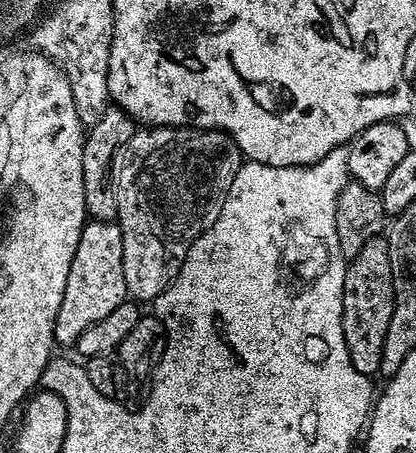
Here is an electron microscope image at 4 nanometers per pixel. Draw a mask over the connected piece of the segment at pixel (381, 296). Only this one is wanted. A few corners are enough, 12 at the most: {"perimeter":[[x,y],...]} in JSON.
{"perimeter":[[371,238],[344,271],[350,364],[380,373],[394,312],[388,243]]}

